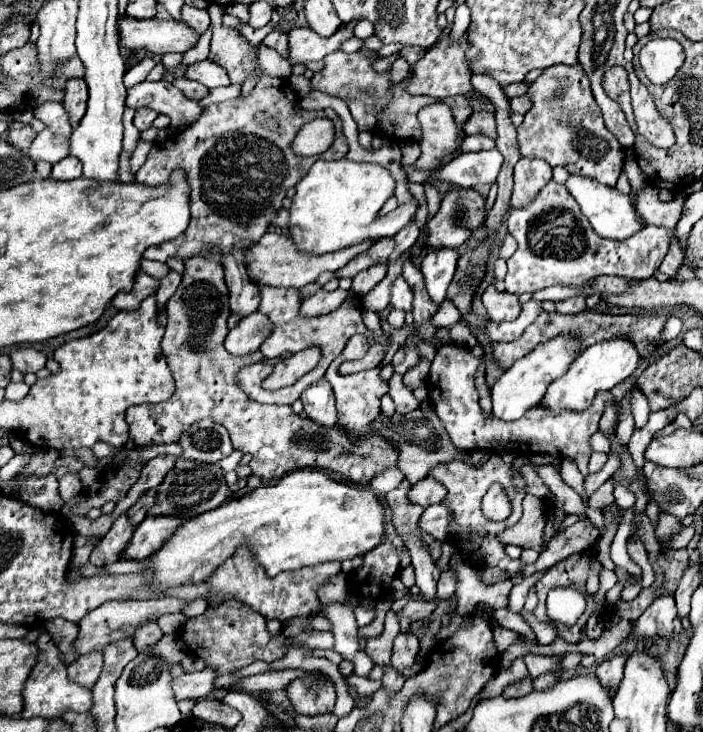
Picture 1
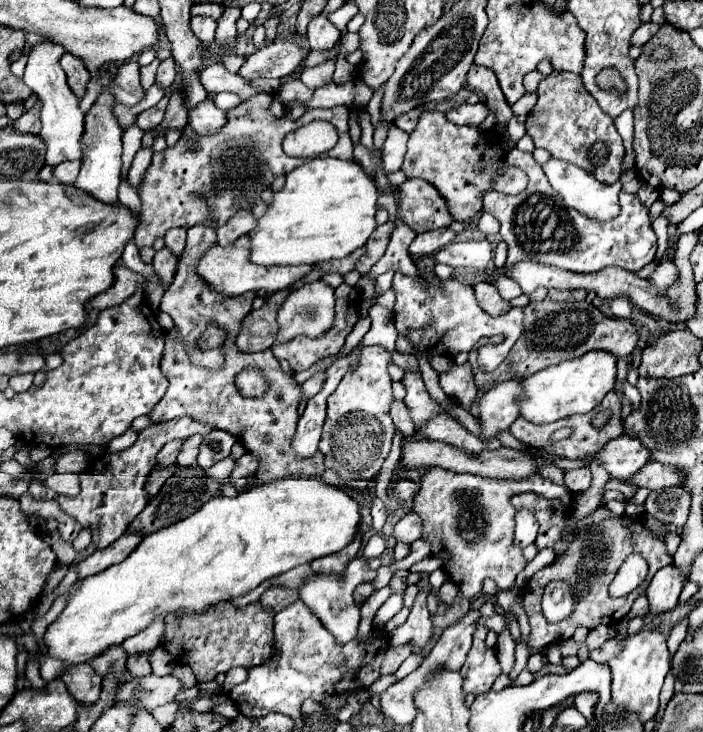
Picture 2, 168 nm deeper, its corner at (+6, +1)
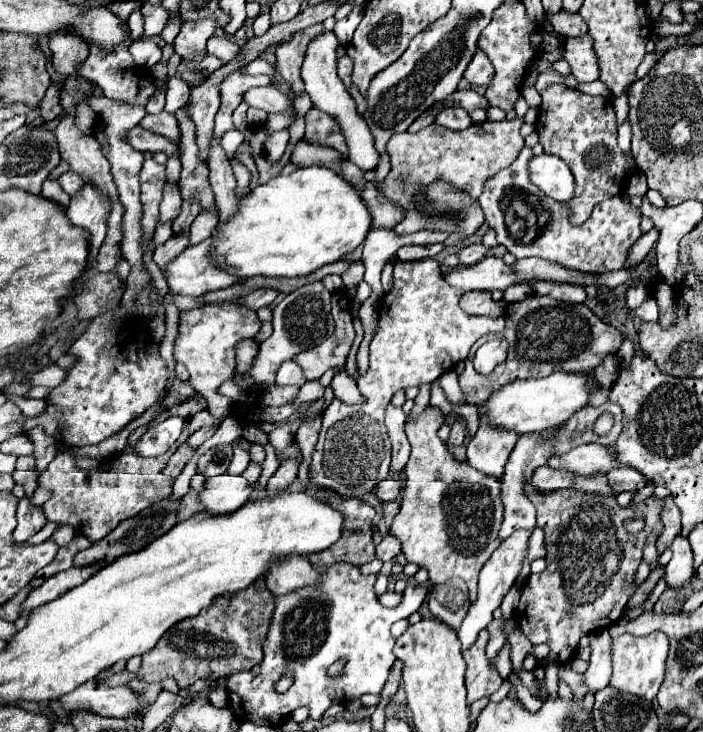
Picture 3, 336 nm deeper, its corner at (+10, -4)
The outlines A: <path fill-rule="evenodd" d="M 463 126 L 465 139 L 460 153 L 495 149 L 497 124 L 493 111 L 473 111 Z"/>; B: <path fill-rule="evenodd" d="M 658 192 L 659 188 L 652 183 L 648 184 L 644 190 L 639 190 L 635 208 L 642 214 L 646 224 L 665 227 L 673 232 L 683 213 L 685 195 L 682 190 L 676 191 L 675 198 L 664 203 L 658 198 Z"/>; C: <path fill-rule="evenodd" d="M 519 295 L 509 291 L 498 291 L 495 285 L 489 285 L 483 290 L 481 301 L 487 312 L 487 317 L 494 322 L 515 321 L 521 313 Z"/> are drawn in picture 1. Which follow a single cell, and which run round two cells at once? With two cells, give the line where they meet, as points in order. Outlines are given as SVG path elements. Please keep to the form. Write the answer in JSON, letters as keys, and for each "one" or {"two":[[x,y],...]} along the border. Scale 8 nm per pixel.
{"A":{"two":[[465,136],[467,134],[480,133],[491,136],[494,139]]},"B":"one","C":"one"}

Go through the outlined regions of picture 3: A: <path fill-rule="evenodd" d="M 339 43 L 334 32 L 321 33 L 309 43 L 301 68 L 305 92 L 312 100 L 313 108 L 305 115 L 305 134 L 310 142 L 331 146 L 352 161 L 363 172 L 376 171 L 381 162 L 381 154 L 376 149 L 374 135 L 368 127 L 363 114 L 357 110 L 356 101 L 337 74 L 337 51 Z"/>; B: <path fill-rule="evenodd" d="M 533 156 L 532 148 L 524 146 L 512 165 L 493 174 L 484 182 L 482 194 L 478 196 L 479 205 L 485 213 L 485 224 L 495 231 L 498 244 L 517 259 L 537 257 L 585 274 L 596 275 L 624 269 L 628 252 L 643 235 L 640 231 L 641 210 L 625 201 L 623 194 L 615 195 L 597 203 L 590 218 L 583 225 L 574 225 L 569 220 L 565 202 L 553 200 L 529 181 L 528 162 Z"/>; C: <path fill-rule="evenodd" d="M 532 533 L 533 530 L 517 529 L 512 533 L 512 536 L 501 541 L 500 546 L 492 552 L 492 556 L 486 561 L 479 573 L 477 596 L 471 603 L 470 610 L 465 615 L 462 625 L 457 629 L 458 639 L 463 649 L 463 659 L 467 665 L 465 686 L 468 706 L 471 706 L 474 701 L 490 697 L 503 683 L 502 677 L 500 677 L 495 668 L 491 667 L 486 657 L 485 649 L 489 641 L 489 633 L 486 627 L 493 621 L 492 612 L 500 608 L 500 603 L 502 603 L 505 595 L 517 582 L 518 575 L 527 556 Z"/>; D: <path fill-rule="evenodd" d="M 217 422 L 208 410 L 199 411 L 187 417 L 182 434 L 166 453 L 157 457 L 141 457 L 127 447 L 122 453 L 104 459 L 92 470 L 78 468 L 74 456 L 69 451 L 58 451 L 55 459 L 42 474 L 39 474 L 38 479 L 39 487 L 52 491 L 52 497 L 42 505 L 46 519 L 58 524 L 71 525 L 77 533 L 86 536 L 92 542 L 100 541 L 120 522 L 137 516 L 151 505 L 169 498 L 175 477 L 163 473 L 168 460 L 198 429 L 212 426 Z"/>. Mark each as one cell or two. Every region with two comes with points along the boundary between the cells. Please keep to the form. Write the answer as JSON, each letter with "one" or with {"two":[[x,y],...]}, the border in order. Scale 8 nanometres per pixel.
{"A":{"two":[[313,108],[326,112],[336,122],[347,148],[346,158]]},"B":"one","C":{"two":[[485,629],[477,635],[472,644],[463,649]]},"D":"one"}

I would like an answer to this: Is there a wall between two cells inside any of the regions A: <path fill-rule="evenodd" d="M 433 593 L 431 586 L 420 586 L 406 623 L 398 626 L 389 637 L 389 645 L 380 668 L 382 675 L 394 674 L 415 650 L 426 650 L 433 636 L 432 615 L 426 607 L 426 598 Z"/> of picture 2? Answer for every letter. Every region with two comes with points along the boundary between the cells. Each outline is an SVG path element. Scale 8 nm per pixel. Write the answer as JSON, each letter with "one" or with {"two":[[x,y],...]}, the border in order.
{"A":{"two":[[389,645],[409,643],[414,650]]}}

